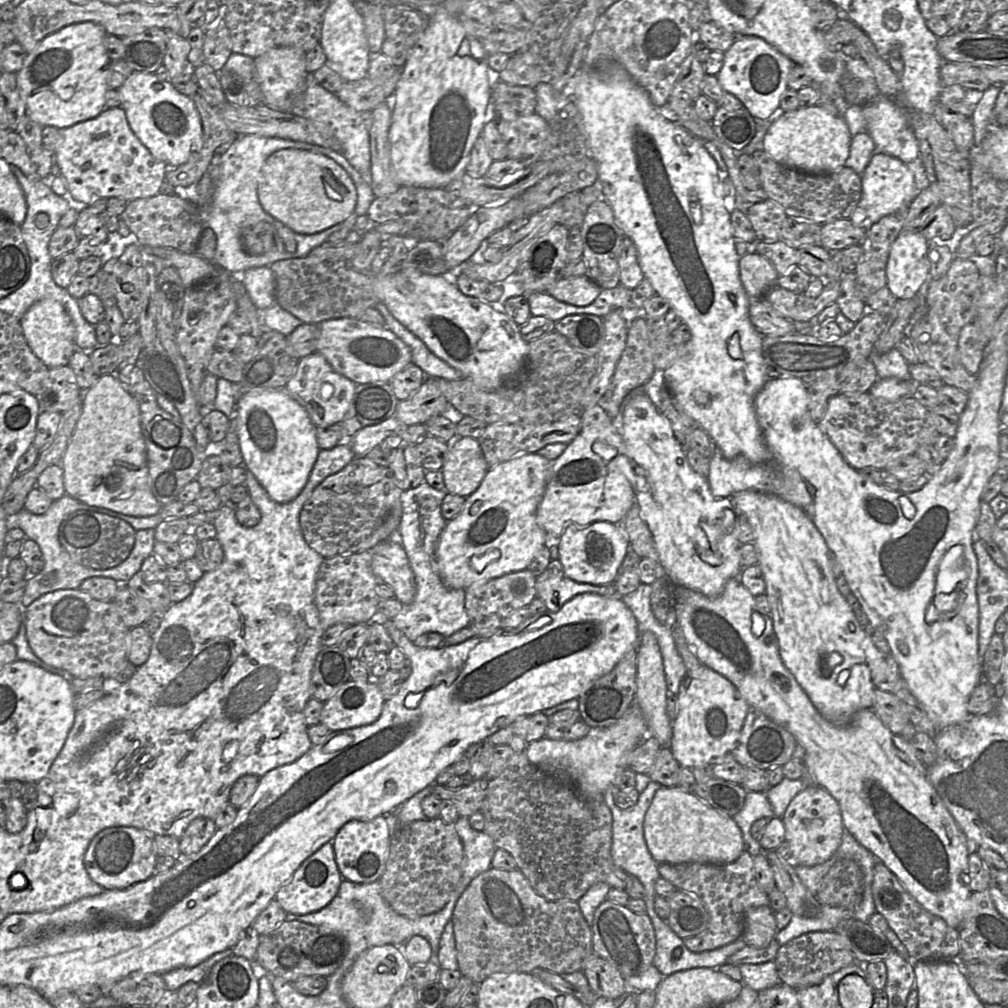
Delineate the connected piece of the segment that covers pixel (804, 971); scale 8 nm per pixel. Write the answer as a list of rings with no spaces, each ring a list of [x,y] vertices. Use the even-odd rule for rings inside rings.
[[[834,931],[805,933],[780,946],[774,960],[781,983],[795,989],[820,984],[827,976],[857,963],[848,941]]]

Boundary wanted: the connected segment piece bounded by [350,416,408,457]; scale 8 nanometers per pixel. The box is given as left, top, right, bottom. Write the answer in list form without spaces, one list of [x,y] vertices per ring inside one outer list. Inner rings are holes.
[[[393,416],[380,424],[359,430],[350,440],[350,446],[356,457],[365,456],[369,451],[378,447],[387,437],[402,437],[407,427]]]

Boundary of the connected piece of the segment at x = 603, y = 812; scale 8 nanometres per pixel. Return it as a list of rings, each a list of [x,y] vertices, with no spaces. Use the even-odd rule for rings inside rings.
[[[515,752],[508,760],[504,770],[497,777],[488,782],[486,796],[482,802],[480,812],[485,819],[484,832],[488,834],[497,848],[507,851],[515,860],[517,869],[525,876],[532,889],[539,896],[550,901],[557,900],[579,900],[588,889],[596,883],[606,883],[610,888],[624,890],[628,882],[628,874],[618,868],[611,857],[612,845],[612,813],[606,805],[604,798],[587,798],[580,795],[573,784],[563,775],[557,772],[551,772],[545,768],[532,764],[526,752]]]

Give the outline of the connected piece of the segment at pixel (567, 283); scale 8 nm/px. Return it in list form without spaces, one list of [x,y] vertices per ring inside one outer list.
[[[587,275],[562,278],[546,293],[559,301],[575,306],[587,306],[600,294],[602,288]]]

